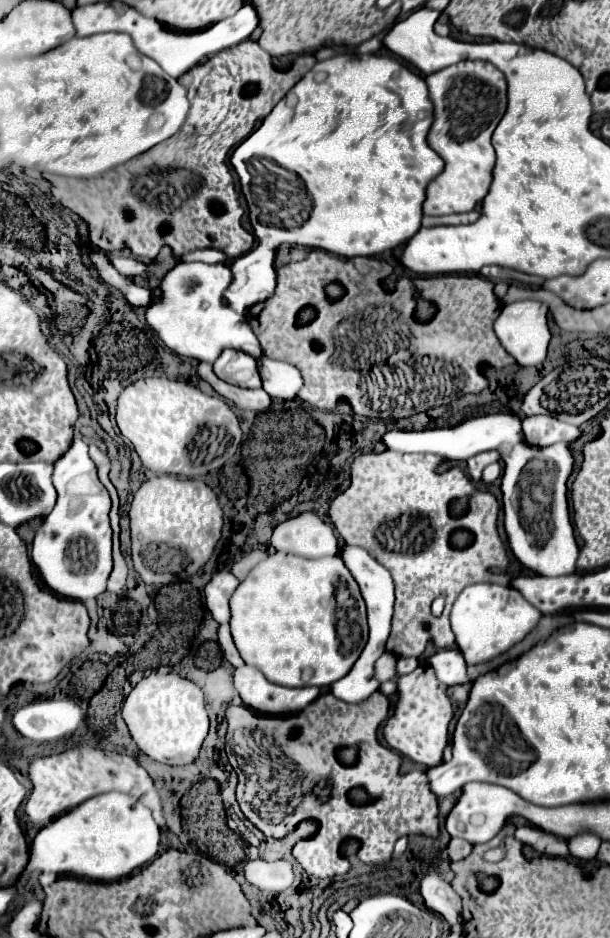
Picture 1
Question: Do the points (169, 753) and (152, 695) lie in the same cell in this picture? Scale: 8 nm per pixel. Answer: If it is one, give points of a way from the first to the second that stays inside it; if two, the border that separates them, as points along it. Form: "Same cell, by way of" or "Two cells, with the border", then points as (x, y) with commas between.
Same cell, by way of (153, 724)

